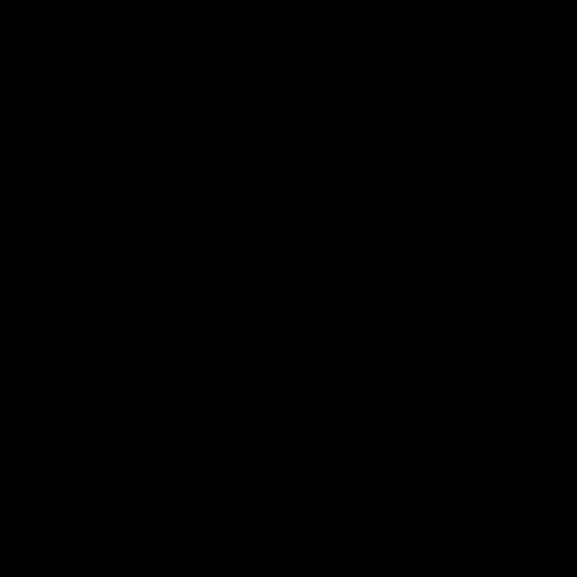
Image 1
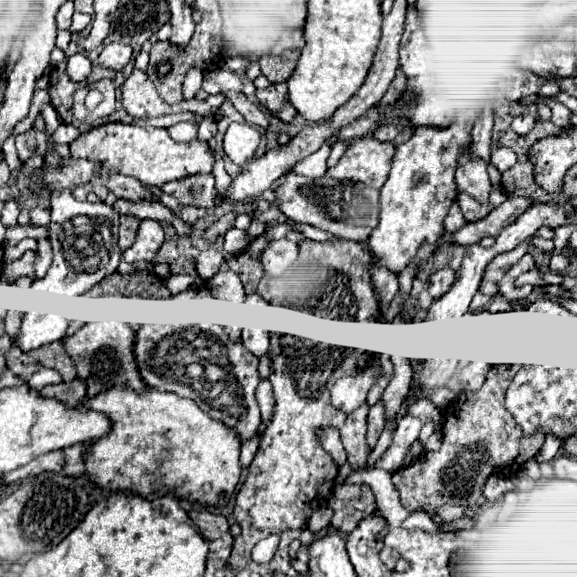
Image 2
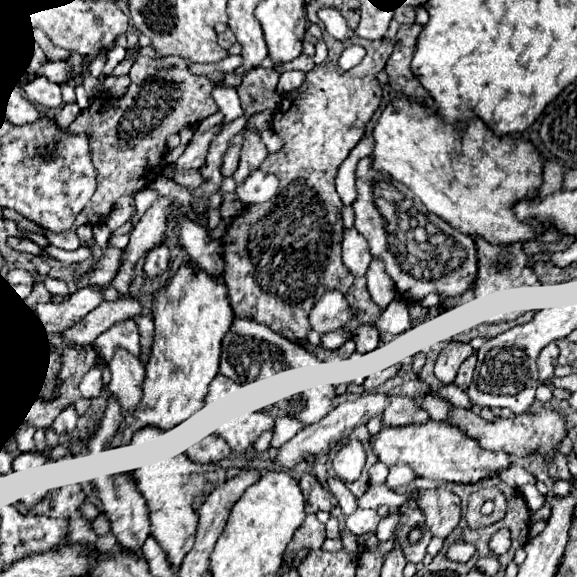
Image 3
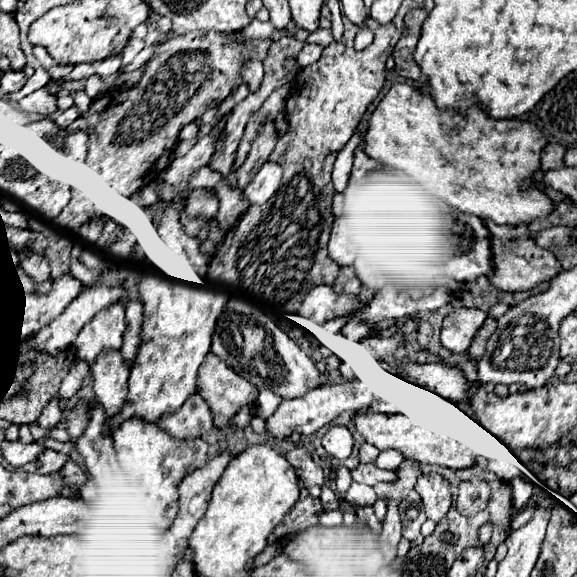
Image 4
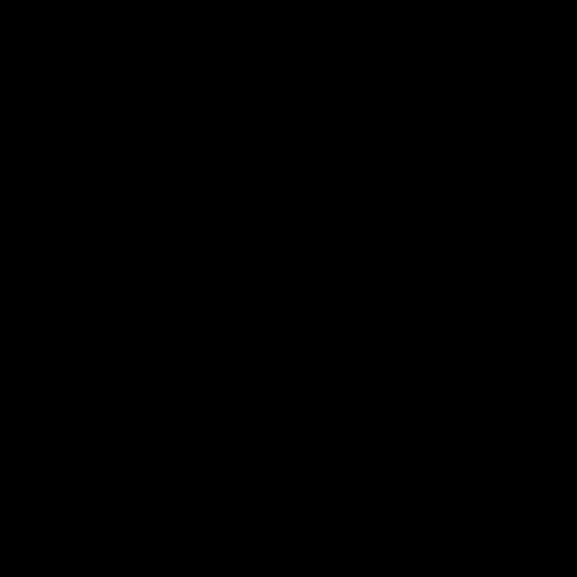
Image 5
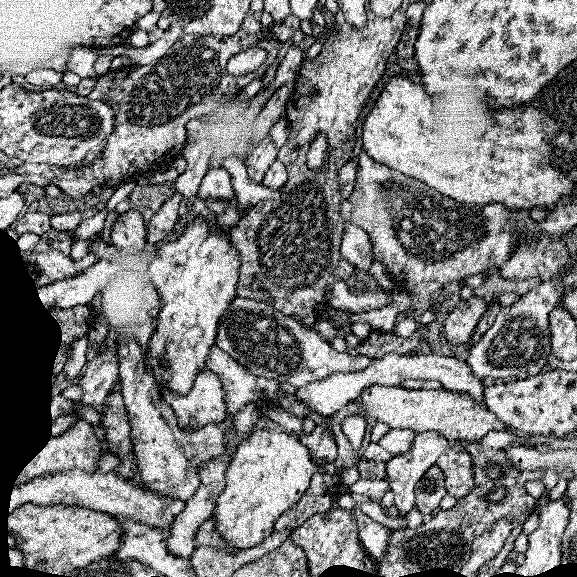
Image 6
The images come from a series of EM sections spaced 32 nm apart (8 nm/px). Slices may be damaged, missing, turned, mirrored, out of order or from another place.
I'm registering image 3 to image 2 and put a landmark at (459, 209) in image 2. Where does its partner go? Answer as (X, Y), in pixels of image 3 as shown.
(141, 337)

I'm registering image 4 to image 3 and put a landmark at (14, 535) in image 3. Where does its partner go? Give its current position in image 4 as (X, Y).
(3, 488)

